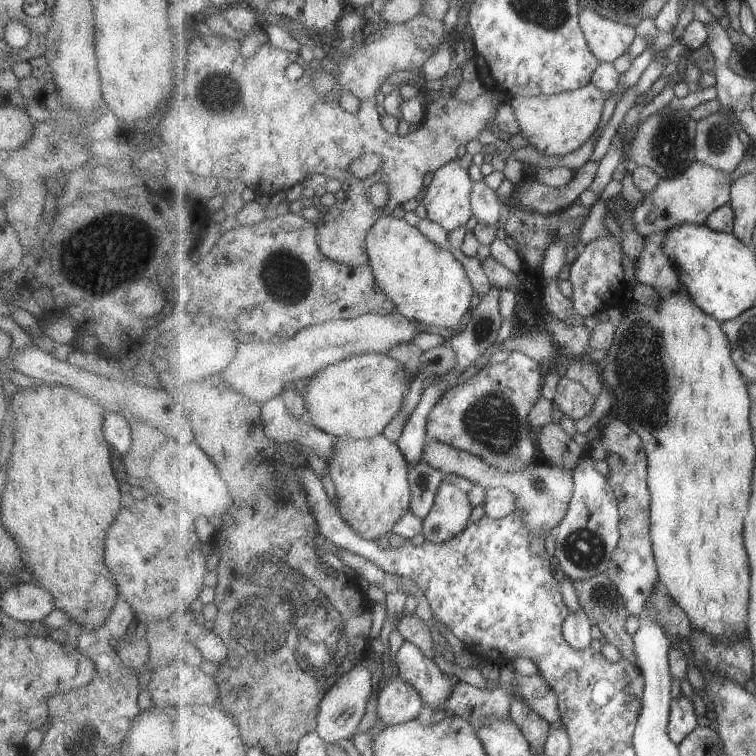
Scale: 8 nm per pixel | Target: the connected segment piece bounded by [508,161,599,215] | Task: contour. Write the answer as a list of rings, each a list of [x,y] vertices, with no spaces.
[[[587,161],[582,167],[575,170],[575,176],[569,184],[562,187],[551,187],[527,177],[514,186],[508,206],[513,204],[529,209],[542,215],[556,215],[574,204],[585,190],[593,184],[597,176],[599,161]]]

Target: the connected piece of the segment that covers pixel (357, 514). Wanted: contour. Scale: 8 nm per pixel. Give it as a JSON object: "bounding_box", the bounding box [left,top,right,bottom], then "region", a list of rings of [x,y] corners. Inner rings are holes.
{"bounding_box":[327,433,412,541],"region":[[[384,433],[372,439],[339,438],[333,454],[330,456],[327,470],[335,484],[338,507],[343,518],[350,524],[355,532],[363,538],[372,541],[379,540],[381,536],[393,533],[393,527],[407,514],[412,503],[410,487],[410,463],[403,454],[402,448]]]}

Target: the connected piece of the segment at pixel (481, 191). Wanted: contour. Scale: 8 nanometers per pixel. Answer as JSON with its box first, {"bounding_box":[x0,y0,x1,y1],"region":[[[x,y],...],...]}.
{"bounding_box":[471,180,501,227],"region":[[[479,180],[474,183],[471,198],[475,221],[495,227],[495,224],[499,222],[499,216],[501,216],[501,202],[497,192],[487,182]]]}

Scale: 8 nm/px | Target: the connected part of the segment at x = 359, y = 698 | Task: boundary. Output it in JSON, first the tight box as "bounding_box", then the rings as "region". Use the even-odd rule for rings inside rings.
{"bounding_box":[316,665,374,741],"region":[[[357,665],[346,675],[343,675],[333,688],[330,688],[327,696],[323,697],[318,714],[318,727],[316,731],[327,741],[335,741],[343,738],[350,739],[357,726],[363,720],[363,714],[367,712],[371,694],[374,692],[373,674],[368,665]]]}

